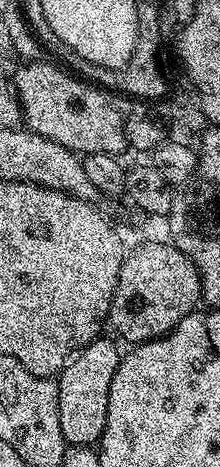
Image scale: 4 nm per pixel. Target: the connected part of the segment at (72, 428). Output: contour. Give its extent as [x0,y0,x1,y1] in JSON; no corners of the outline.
[61,338,117,441]

